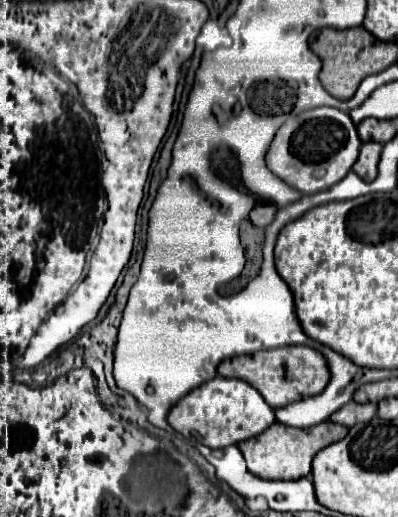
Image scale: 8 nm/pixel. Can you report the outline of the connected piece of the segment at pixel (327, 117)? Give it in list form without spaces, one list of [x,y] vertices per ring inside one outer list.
[[[314,108],[288,118],[278,130],[266,154],[268,168],[288,186],[302,194],[322,192],[340,182],[354,166],[360,150],[360,138],[352,118],[338,108]]]

